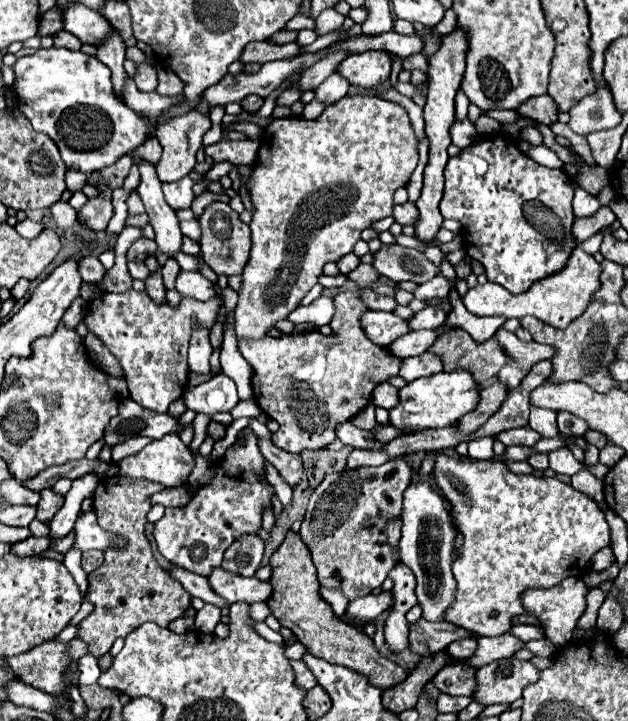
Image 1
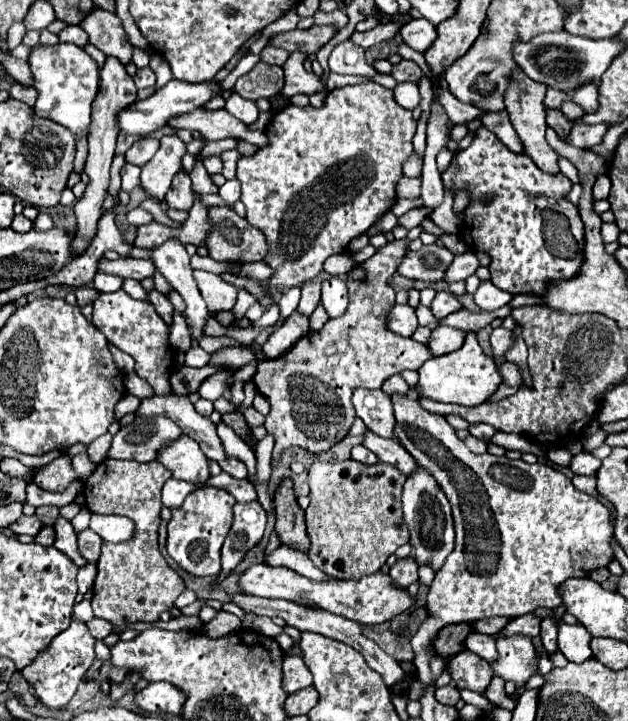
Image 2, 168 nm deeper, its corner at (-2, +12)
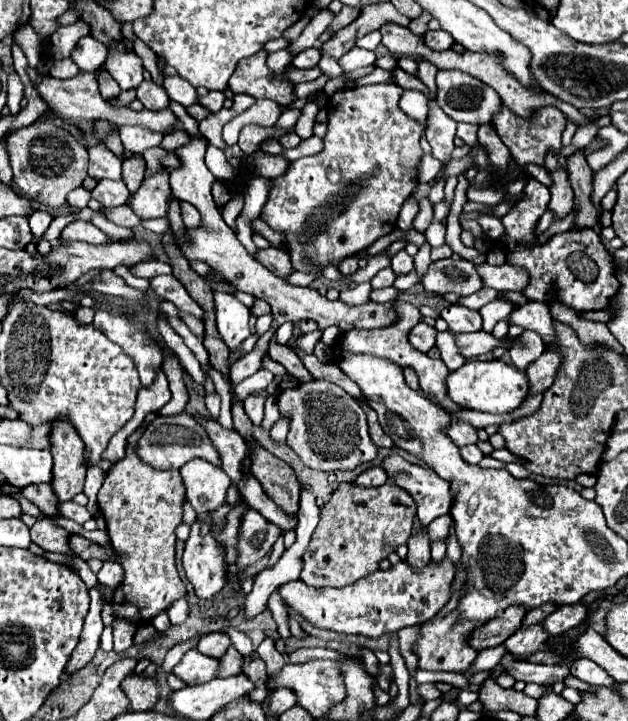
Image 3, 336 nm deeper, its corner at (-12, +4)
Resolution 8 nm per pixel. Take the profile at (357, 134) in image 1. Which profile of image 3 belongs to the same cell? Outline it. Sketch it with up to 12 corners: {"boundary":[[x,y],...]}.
{"boundary":[[396,84],[330,96],[260,216],[296,270],[396,228],[424,126]]}

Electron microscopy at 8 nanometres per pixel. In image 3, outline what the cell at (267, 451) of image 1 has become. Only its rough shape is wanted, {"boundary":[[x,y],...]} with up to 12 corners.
{"boundary":[[250,394],[244,410],[252,424],[264,418],[264,396]]}

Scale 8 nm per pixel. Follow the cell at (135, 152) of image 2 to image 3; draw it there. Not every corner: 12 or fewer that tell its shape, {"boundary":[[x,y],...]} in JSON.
{"boundary":[[144,158],[122,164],[122,182],[136,192],[144,180]]}

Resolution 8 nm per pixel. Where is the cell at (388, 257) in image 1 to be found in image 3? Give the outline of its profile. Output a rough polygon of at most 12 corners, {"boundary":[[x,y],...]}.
{"boundary":[[432,262],[422,284],[434,294],[470,296],[484,288],[476,266]]}

